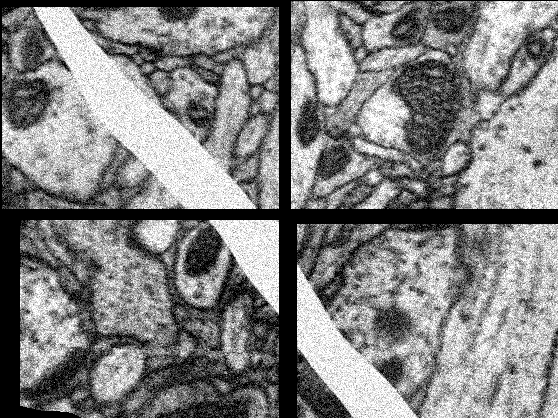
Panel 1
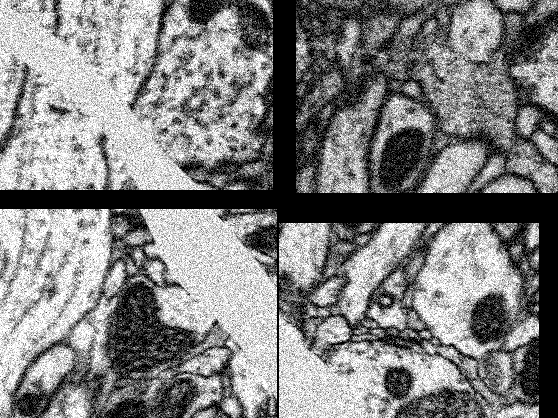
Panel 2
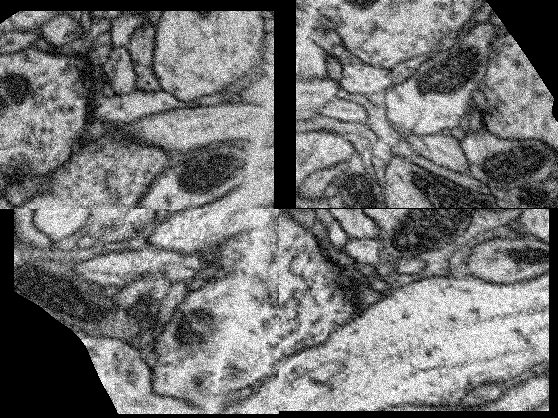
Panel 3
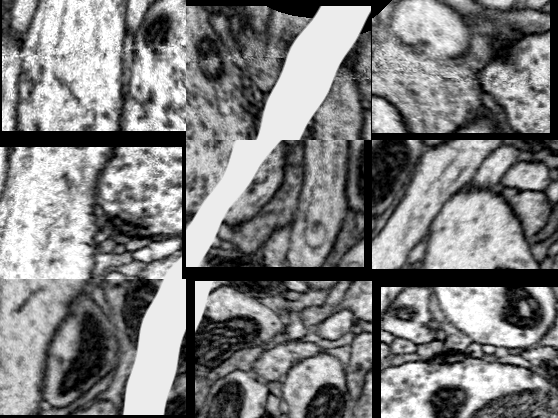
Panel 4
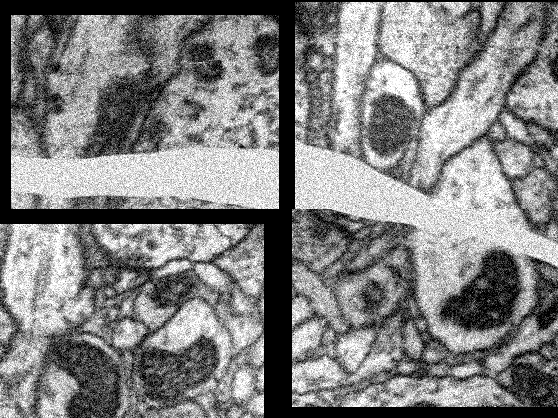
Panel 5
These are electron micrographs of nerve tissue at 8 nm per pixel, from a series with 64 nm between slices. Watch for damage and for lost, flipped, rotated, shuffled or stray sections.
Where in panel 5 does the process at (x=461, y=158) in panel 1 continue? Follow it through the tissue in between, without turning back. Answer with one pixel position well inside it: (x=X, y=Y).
(x=128, y=335)

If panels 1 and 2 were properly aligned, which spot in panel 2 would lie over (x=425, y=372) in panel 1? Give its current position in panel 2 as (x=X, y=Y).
(x=171, y=7)

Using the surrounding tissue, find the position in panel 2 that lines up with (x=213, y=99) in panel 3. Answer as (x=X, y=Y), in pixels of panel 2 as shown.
(x=415, y=249)

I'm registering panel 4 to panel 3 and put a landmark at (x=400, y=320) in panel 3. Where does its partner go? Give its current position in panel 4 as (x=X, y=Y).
(x=67, y=234)

